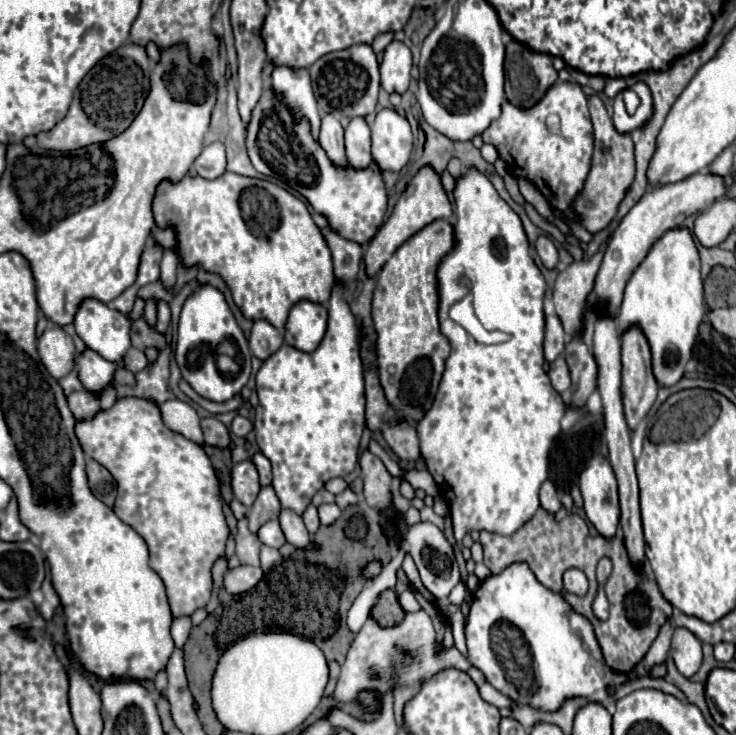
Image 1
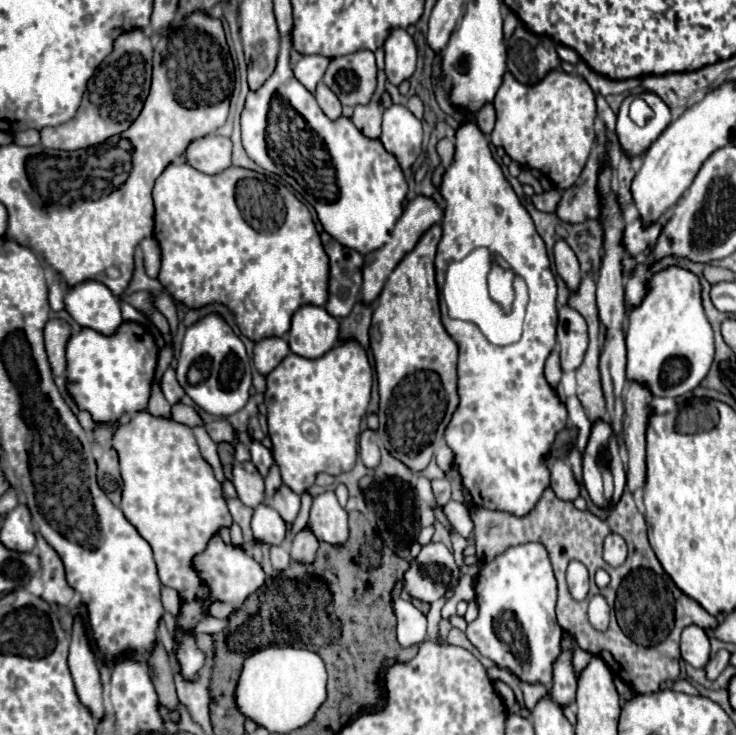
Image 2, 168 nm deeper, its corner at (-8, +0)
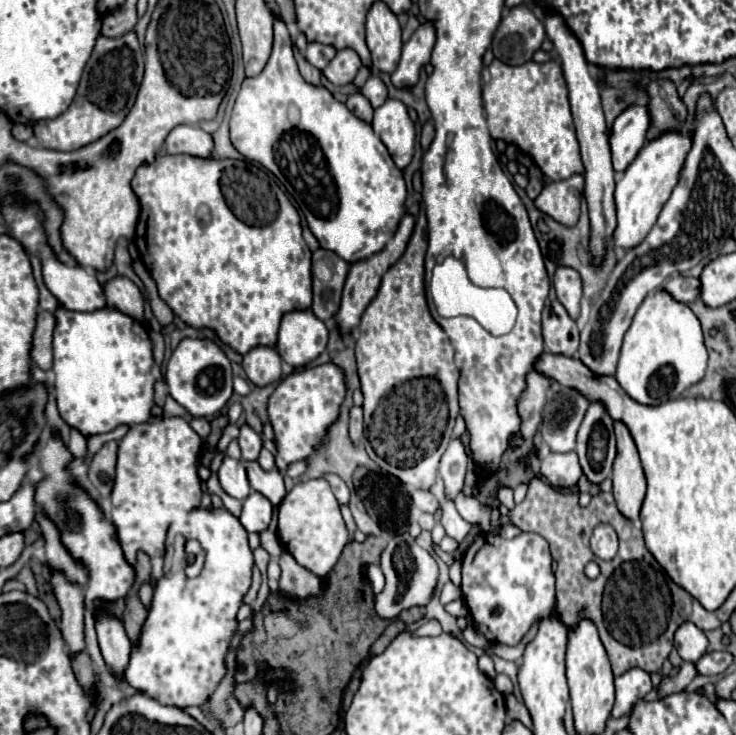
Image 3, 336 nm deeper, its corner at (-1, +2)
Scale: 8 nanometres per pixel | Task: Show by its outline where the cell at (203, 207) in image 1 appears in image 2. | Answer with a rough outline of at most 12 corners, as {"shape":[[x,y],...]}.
{"shape":[[172,162],[154,184],[158,280],[286,336],[328,300],[310,210],[246,168]]}

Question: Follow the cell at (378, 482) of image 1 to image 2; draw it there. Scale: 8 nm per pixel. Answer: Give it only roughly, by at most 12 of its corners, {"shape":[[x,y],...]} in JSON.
{"shape":[[372,430],[360,434],[360,458],[366,468],[380,464]]}

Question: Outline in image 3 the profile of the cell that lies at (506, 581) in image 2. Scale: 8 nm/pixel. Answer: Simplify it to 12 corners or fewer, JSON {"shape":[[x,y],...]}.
{"shape":[[477,536],[463,556],[475,630],[509,646],[555,608],[549,544]]}

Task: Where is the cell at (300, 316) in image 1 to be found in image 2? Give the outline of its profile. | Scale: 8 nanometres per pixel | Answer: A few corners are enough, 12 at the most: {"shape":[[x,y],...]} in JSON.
{"shape":[[306,304],[286,340],[294,354],[320,358],[338,342],[338,320]]}

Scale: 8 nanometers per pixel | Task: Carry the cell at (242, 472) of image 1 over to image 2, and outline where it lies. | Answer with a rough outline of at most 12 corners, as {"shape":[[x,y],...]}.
{"shape":[[236,462],[232,484],[246,506],[264,502],[264,478],[252,462]]}

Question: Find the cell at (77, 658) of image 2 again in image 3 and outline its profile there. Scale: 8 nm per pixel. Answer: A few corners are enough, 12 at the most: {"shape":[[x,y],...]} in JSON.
{"shape":[[51,570],[61,632],[71,654],[85,648],[83,586]]}

